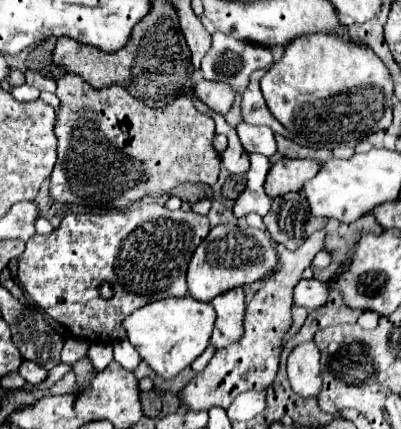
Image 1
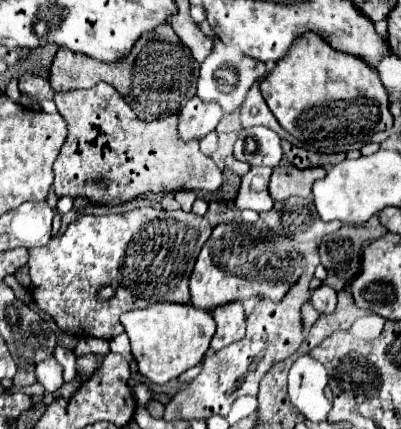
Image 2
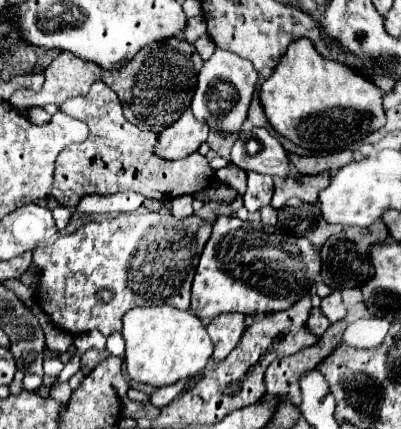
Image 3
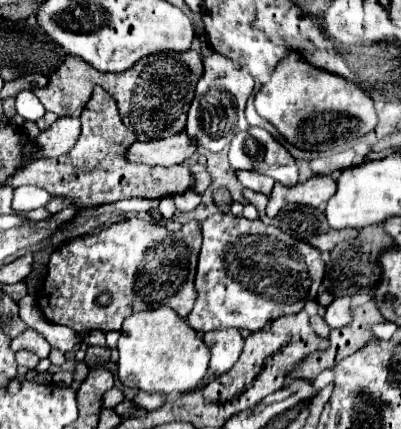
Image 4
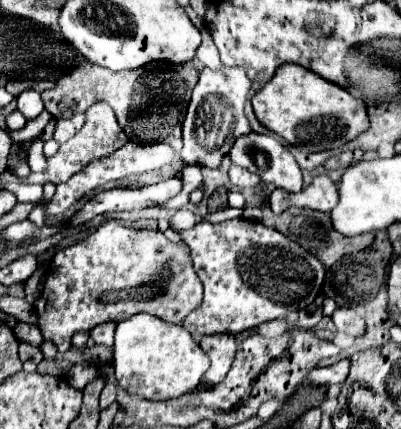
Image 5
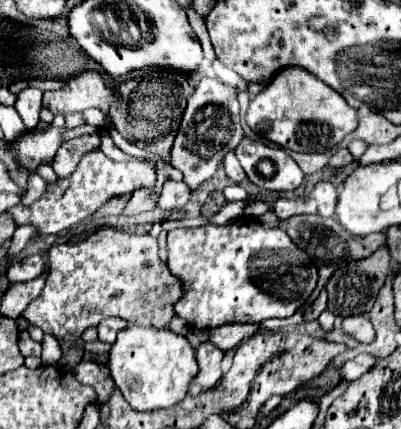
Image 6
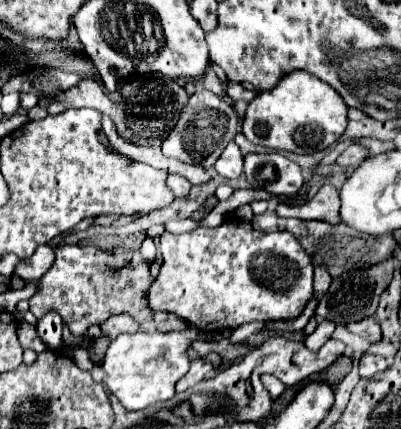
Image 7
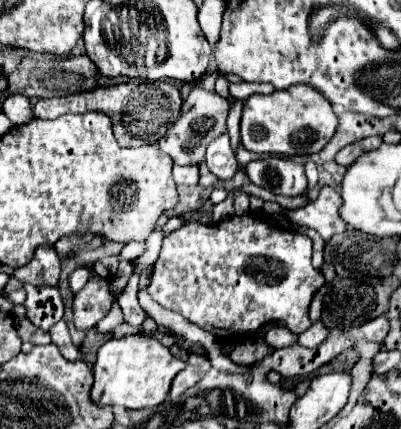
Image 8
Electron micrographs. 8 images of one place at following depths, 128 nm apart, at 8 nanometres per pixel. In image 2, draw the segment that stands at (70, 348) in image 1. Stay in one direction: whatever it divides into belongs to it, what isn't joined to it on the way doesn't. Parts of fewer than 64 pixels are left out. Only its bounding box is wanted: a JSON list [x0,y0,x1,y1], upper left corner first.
[54,346,78,382]

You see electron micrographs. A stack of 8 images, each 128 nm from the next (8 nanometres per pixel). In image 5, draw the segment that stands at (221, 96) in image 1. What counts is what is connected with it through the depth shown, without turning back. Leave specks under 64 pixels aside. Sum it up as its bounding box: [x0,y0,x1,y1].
[46,140,172,216]

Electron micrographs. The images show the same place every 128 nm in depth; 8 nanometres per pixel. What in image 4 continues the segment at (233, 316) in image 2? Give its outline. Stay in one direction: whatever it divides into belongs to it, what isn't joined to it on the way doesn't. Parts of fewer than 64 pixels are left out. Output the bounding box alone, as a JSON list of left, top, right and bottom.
[204,328,244,374]

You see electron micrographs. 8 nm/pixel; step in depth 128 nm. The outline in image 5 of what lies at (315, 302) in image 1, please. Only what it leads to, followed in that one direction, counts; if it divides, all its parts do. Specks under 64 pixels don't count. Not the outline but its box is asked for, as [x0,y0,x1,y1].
[332,308,364,336]

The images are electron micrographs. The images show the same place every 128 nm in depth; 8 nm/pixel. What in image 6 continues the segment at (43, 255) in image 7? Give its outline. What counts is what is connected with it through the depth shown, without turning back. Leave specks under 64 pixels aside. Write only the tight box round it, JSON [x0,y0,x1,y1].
[6,254,44,284]

